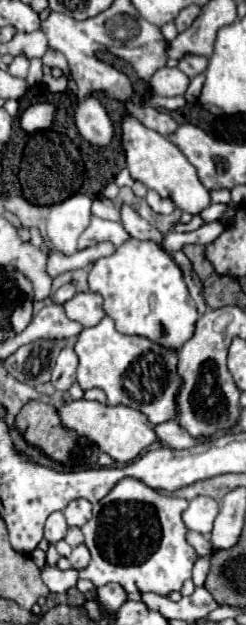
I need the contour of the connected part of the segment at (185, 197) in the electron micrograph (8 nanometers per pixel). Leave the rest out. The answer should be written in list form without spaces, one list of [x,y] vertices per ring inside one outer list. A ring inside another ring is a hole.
[[[126,115],[122,119],[122,147],[126,153],[126,167],[132,179],[142,181],[148,189],[158,191],[162,197],[170,197],[176,203],[176,207],[180,207],[186,213],[198,215],[204,207],[210,205],[208,191],[198,181],[196,169],[188,163],[182,151],[158,131],[144,127],[134,115]]]

